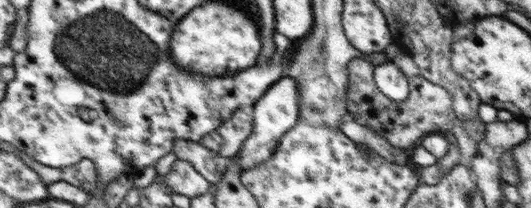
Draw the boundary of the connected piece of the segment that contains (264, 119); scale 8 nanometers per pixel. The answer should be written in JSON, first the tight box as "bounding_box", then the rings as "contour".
{"bounding_box":[235,75,300,170],"contour":[[[284,75],[264,92],[264,95],[253,105],[252,133],[244,140],[239,152],[235,155],[241,170],[256,167],[270,159],[273,151],[277,150],[282,136],[300,120],[299,107],[297,81],[288,75]]]}

